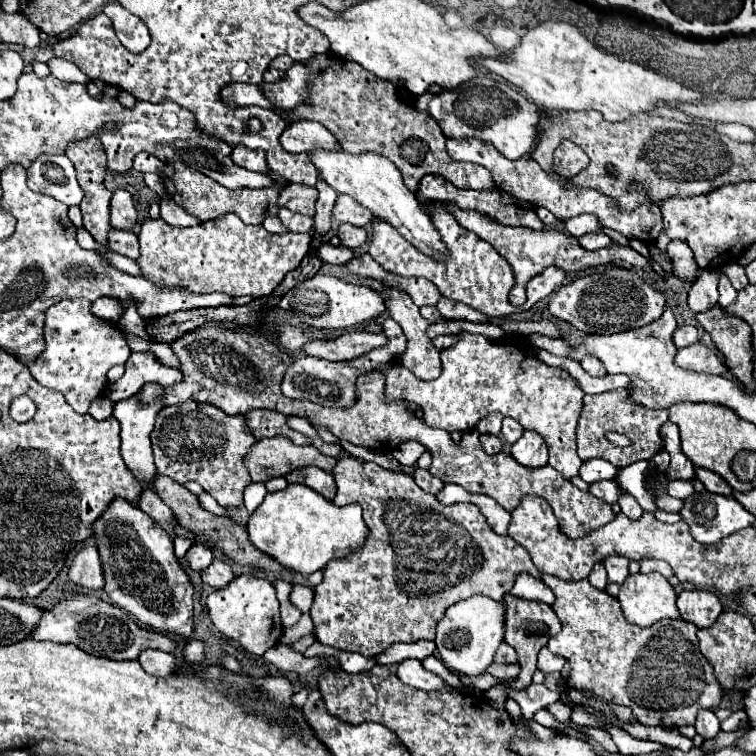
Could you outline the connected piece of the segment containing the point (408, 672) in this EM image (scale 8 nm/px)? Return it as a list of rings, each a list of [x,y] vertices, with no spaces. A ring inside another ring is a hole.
[[[404,659],[402,663],[398,663],[396,675],[404,685],[410,685],[414,689],[422,689],[422,691],[450,689],[440,677],[426,671],[418,659]]]

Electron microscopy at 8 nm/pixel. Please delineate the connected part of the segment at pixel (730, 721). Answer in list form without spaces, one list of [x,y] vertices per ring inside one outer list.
[[[736,711],[726,721],[722,721],[722,731],[736,731],[746,723],[748,723],[748,715],[744,711]]]

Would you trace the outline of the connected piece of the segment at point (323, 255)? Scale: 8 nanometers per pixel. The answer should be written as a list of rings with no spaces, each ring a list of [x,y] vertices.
[[[324,243],[318,247],[318,257],[324,261],[324,263],[332,263],[332,265],[344,265],[348,263],[352,257],[354,257],[354,251],[344,247],[344,245],[330,245],[330,243]]]

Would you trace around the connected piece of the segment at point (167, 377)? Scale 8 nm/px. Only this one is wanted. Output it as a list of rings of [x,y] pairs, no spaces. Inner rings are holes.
[[[132,353],[126,361],[126,373],[116,383],[110,383],[106,395],[116,403],[130,395],[136,395],[146,383],[160,385],[176,385],[182,381],[182,371],[174,367],[166,367],[156,361],[154,353]]]

